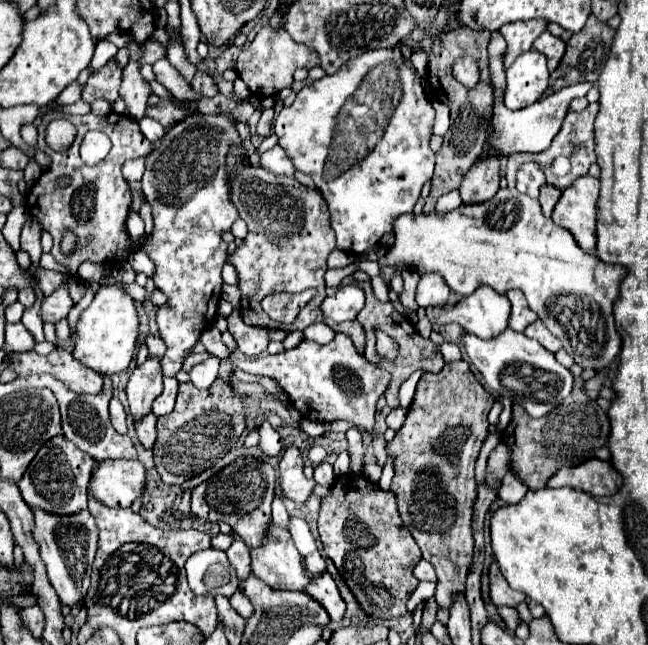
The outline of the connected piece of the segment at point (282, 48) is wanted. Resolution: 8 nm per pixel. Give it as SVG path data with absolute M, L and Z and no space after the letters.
M263 25L261 31L257 33L257 37L253 39L253 43L243 53L239 53L237 63L235 63L235 71L239 73L239 77L245 81L245 85L249 87L249 91L253 95L271 97L271 95L279 93L281 89L291 87L293 73L297 69L301 69L301 67L313 69L315 65L319 65L319 59L311 49L295 43L285 29L273 31L269 25Z

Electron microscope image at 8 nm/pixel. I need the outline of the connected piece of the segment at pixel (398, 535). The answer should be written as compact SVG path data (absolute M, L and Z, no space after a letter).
M363 475L337 477L331 495L321 499L319 535L327 557L337 565L367 615L391 619L407 611L407 599L417 587L411 571L421 559L421 553L399 517L391 491L379 489Z

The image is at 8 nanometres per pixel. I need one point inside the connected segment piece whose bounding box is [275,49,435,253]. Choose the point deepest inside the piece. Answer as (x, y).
(363, 201)

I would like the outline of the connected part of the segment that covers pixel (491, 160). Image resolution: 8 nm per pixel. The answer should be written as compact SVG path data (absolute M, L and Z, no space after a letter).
M499 153L491 157L479 157L477 163L467 171L461 183L463 203L483 203L491 199L499 189Z

